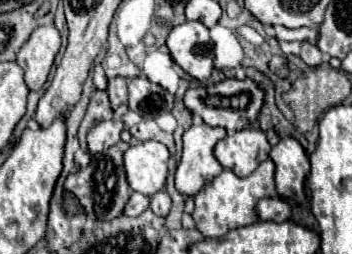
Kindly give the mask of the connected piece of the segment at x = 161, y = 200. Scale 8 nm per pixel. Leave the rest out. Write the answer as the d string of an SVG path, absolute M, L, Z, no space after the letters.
M155 193L155 195L151 197L151 211L153 211L155 215L167 217L169 209L171 209L171 197L169 197L167 193Z

